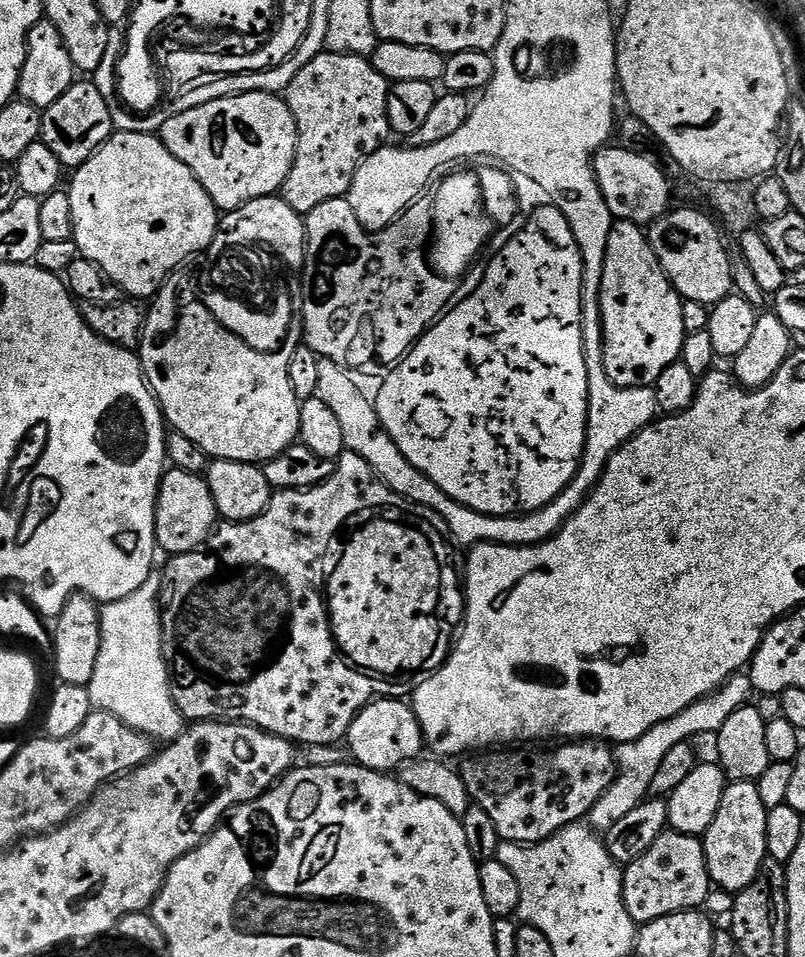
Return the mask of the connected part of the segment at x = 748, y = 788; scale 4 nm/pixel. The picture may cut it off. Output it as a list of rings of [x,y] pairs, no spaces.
[[[733,780],[722,794],[722,806],[718,806],[718,814],[714,814],[714,822],[710,822],[710,830],[703,834],[704,853],[708,877],[713,885],[724,892],[735,894],[746,890],[754,878],[758,878],[758,870],[762,862],[768,859],[766,850],[766,814],[769,808],[762,802],[762,794],[758,794],[758,786],[751,780]]]

